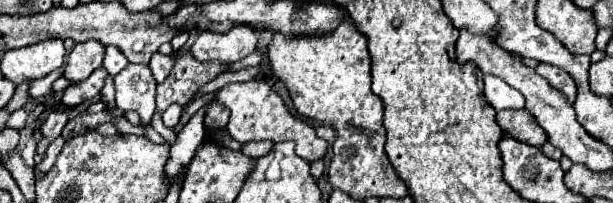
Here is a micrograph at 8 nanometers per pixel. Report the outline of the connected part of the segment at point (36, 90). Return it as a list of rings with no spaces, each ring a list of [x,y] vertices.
[[[58,68],[52,71],[44,78],[32,81],[28,93],[34,99],[46,97],[50,92],[52,92],[53,82],[62,75],[63,75],[62,69]]]

